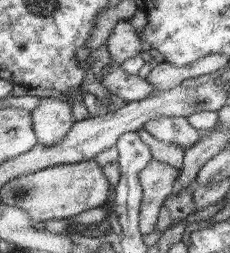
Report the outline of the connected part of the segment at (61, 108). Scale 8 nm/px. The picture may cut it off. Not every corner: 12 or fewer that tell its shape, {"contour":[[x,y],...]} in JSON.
{"contour":[[40,100],[31,113],[37,141],[64,139],[76,121],[70,103]]}

